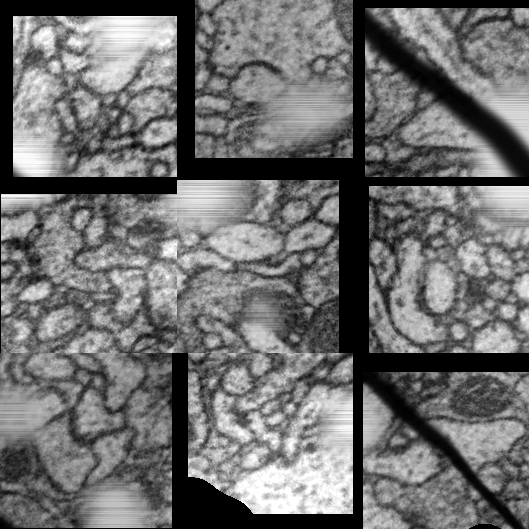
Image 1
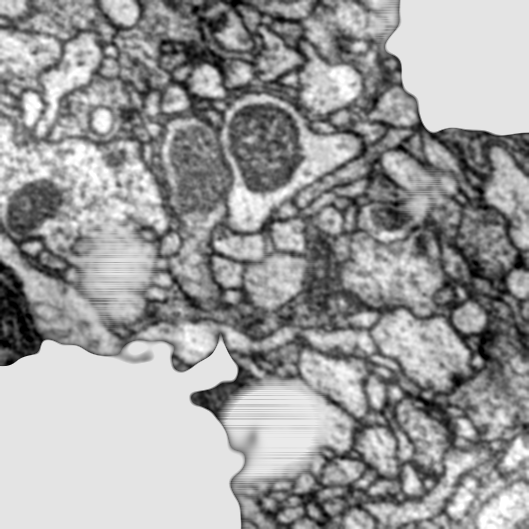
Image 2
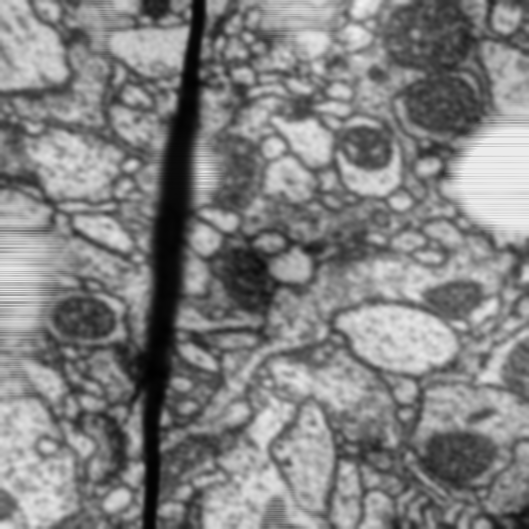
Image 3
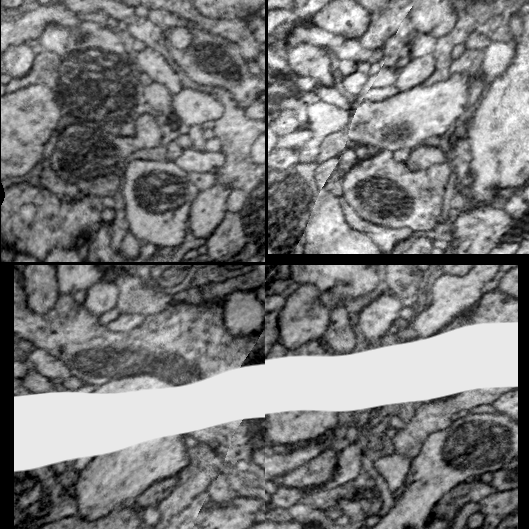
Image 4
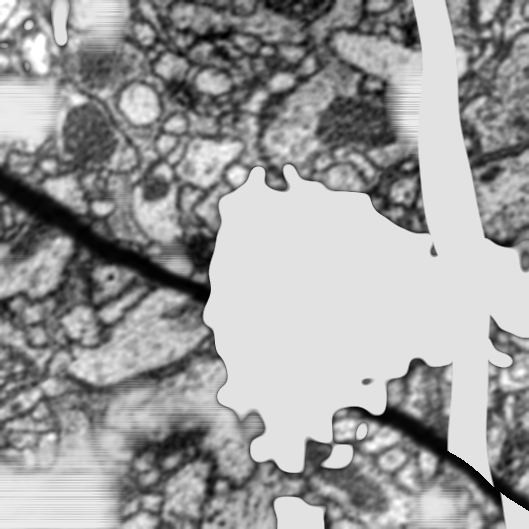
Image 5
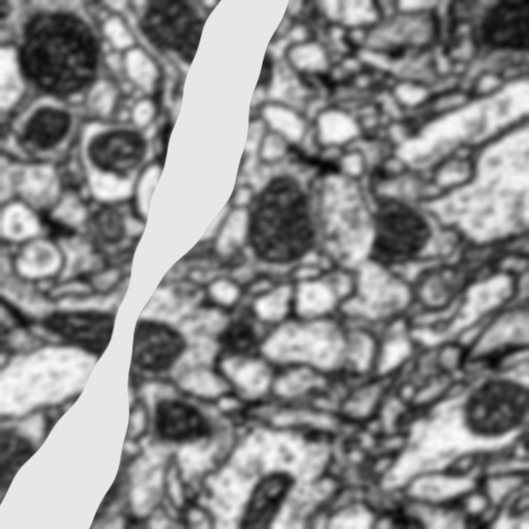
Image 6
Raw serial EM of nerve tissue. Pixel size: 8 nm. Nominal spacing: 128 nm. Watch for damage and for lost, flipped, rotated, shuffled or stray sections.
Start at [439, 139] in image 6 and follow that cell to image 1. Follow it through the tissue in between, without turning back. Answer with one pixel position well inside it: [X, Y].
[248, 241]

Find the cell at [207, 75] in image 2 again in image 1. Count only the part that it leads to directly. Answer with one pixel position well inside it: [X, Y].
[310, 235]

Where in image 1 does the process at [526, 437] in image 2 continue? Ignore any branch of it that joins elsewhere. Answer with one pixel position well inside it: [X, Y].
[371, 154]

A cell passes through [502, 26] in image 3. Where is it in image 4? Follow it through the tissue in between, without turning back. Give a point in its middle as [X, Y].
[16, 60]

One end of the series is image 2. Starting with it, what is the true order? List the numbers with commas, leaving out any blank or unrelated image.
2, 1, 5, 3, 4, 6

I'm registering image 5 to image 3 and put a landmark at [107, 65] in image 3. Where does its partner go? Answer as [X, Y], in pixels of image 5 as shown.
[504, 73]

